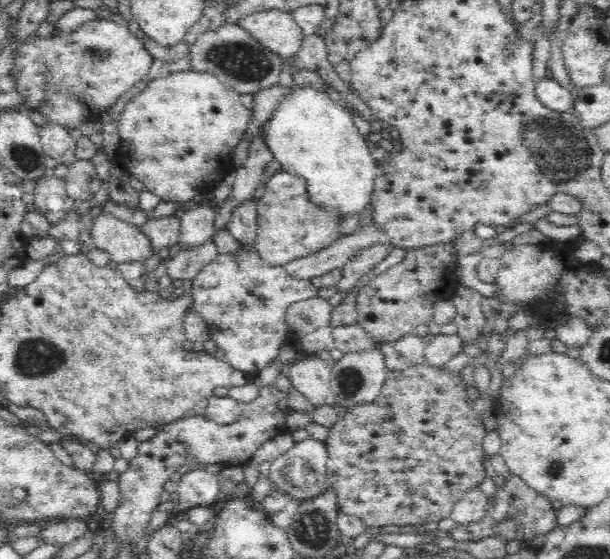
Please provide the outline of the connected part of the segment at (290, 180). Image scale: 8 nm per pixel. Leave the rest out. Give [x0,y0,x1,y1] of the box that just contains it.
[254,173,345,266]

